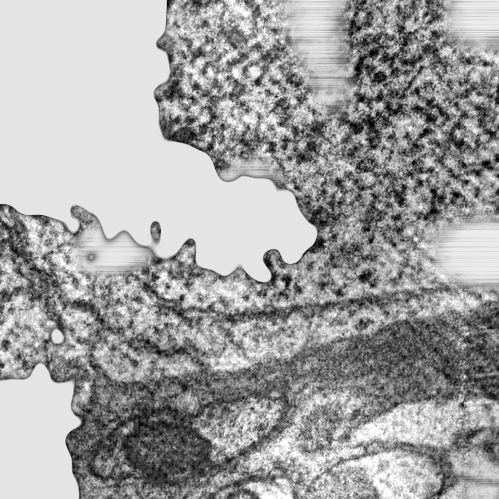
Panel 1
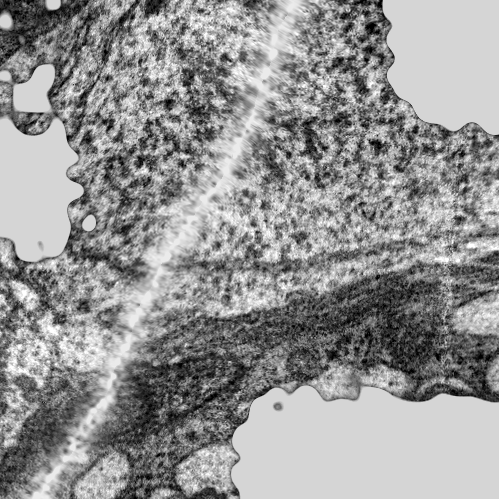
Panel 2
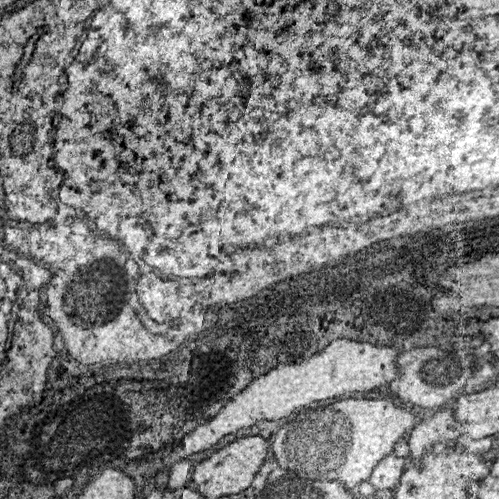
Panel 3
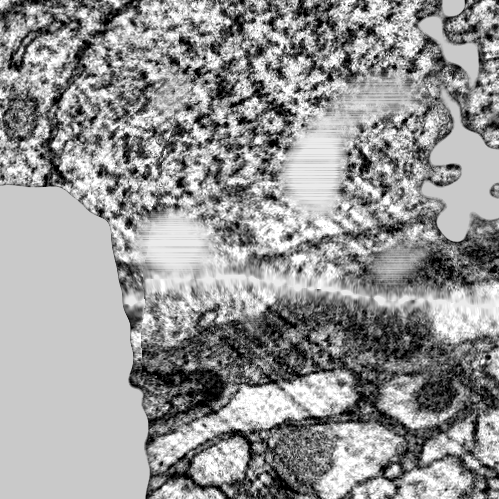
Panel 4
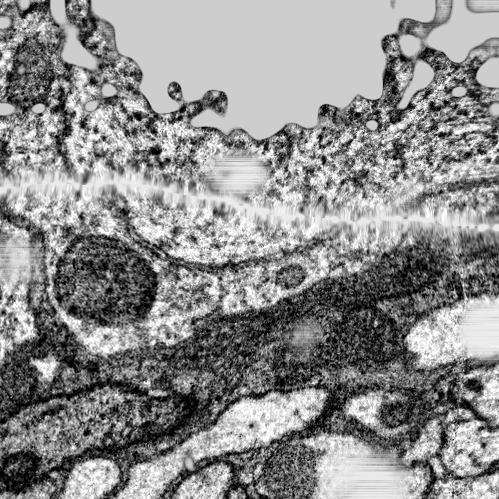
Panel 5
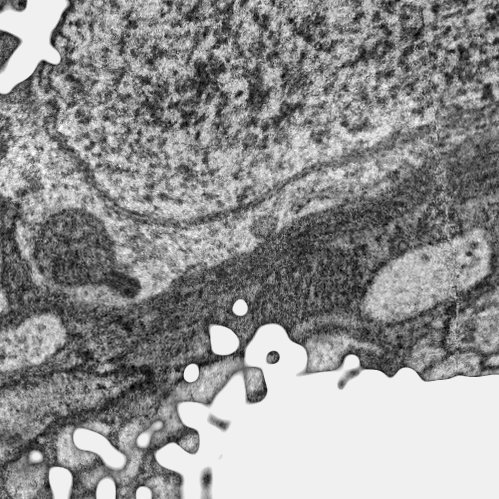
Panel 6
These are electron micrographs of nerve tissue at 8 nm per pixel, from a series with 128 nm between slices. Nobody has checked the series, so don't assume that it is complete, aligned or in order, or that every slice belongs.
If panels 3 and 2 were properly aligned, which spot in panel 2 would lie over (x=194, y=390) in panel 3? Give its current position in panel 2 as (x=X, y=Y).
(x=179, y=393)

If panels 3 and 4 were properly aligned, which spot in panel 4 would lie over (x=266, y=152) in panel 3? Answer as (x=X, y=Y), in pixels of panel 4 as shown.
(x=264, y=174)

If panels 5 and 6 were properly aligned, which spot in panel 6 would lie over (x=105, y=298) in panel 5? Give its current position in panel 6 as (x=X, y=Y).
(x=77, y=267)

